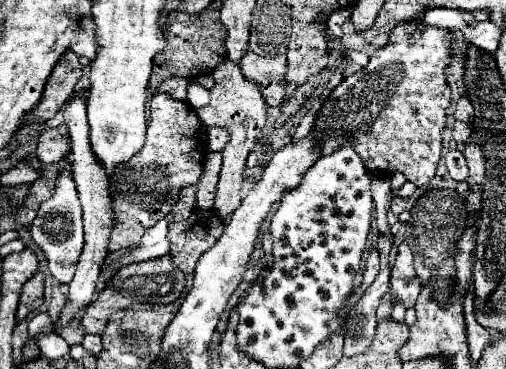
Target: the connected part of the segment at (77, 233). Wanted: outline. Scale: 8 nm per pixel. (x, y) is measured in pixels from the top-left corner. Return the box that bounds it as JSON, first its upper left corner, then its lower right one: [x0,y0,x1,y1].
[31,170,83,284]

